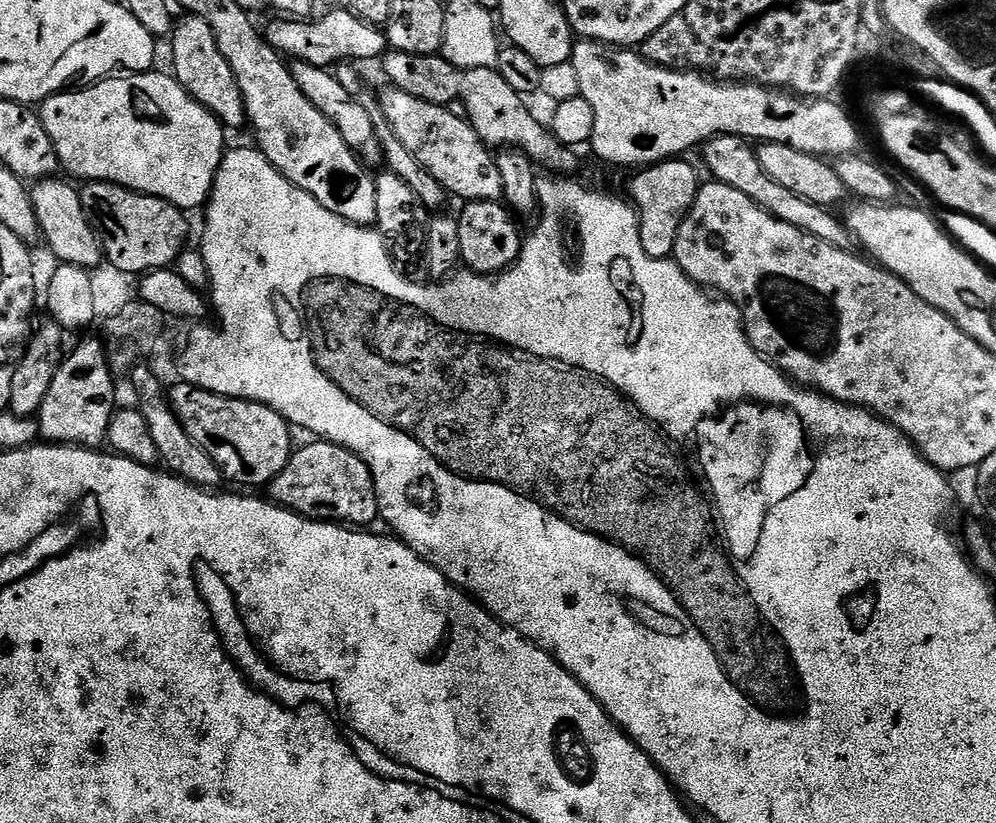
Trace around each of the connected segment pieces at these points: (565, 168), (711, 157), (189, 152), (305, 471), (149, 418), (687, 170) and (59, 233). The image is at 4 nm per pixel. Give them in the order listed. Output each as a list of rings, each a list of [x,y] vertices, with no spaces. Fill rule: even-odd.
[[[389,51],[383,57],[384,72],[388,75],[387,83],[393,88],[402,90],[406,94],[414,94],[414,98],[422,98],[431,104],[442,104],[451,106],[457,102],[463,104],[466,119],[471,124],[472,129],[478,134],[478,138],[493,150],[515,150],[524,152],[530,157],[533,164],[543,166],[552,174],[572,174],[576,168],[576,155],[573,149],[566,144],[560,144],[547,127],[540,125],[540,120],[527,108],[525,97],[502,78],[502,74],[495,68],[455,68],[449,60],[445,60],[443,55],[415,56],[405,52]]]
[[[715,136],[713,140],[703,145],[704,164],[713,181],[726,186],[734,186],[741,194],[746,194],[750,202],[754,202],[766,214],[818,238],[835,248],[847,249],[850,244],[850,233],[847,223],[835,216],[835,211],[818,206],[814,202],[806,202],[806,198],[798,198],[791,190],[785,190],[779,182],[774,182],[770,174],[762,168],[762,162],[758,162],[756,148],[743,136]],[[849,240],[849,244],[848,244]]]
[[[159,70],[151,72],[142,72],[139,74],[116,74],[111,78],[105,78],[89,83],[87,86],[77,87],[75,90],[65,90],[58,92],[56,95],[46,98],[39,105],[40,121],[46,130],[46,134],[50,134],[50,142],[54,142],[54,150],[56,156],[60,160],[61,169],[69,177],[75,178],[80,182],[103,182],[106,184],[120,184],[124,188],[129,188],[132,192],[142,192],[146,196],[157,196],[166,202],[170,202],[176,208],[181,210],[189,210],[188,208],[200,208],[209,203],[212,195],[212,187],[216,181],[216,175],[220,169],[220,163],[226,151],[224,145],[224,135],[226,129],[220,123],[214,114],[210,114],[210,110],[206,110],[190,95],[185,88],[176,81],[175,76],[165,74],[163,76]]]
[[[319,438],[305,448],[297,447],[286,462],[282,474],[272,479],[270,499],[281,508],[306,517],[345,526],[372,526],[377,523],[378,494],[368,464],[350,450]]]
[[[137,366],[132,369],[130,379],[136,387],[138,407],[142,418],[146,418],[146,426],[150,426],[150,435],[154,438],[154,446],[158,446],[160,464],[174,476],[181,476],[190,484],[199,484],[205,490],[219,489],[222,484],[222,477],[218,466],[214,466],[214,458],[186,434],[186,430],[180,424],[180,419],[176,417],[176,411],[172,409],[169,393],[166,391],[166,384],[159,380],[147,366]]]
[[[673,158],[665,160],[662,164],[654,164],[639,171],[632,180],[631,203],[634,205],[636,215],[640,218],[640,237],[646,254],[655,260],[669,259],[676,251],[676,239],[682,222],[688,217],[688,212],[696,200],[696,191],[700,189],[701,177],[696,177],[696,172],[687,164],[687,159]]]
[[[60,179],[38,180],[31,185],[32,206],[38,218],[40,236],[48,243],[49,250],[57,256],[60,264],[73,264],[79,268],[96,270],[99,264],[105,263],[100,239],[96,237],[96,231],[92,229],[82,210],[82,198],[77,185],[67,179],[64,179],[65,181]]]

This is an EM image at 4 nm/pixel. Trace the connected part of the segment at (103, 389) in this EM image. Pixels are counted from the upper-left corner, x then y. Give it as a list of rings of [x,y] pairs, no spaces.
[[[84,340],[60,361],[60,369],[46,390],[46,402],[38,413],[40,435],[54,444],[99,449],[107,441],[108,427],[116,400],[114,373],[108,365],[108,353],[99,340]]]

